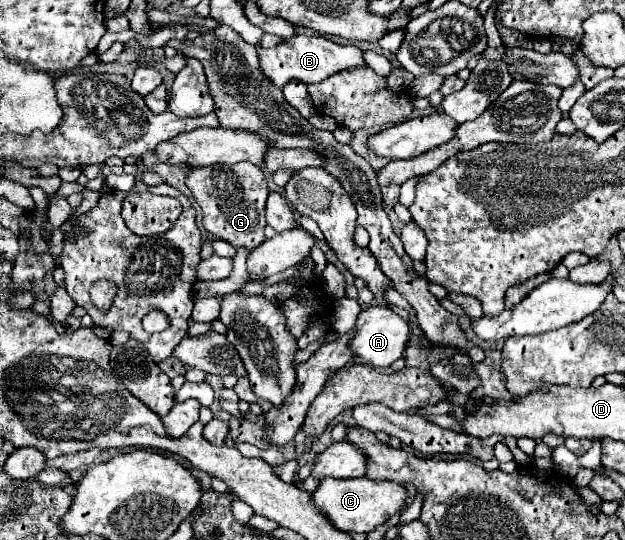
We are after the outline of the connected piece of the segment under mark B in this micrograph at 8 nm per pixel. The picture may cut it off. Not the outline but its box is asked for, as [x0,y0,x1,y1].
[257,36,365,90]

